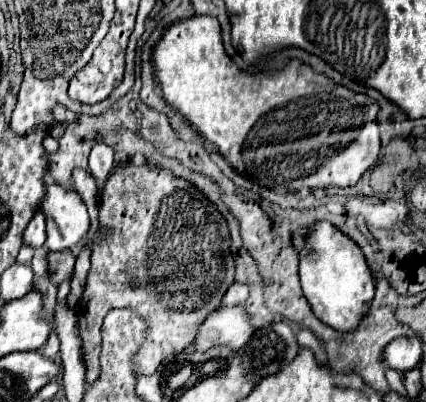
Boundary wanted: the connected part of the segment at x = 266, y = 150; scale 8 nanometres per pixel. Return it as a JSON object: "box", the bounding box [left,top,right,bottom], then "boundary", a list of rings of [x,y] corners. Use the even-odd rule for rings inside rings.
{"box":[153,16,379,190],"boundary":[[[191,16],[175,22],[153,50],[153,64],[165,100],[177,108],[201,136],[211,140],[217,152],[245,178],[265,188],[315,190],[327,186],[355,186],[361,176],[379,160],[379,104],[367,94],[351,92],[349,88],[317,74],[309,64],[293,58],[285,68],[275,72],[243,72],[231,66],[221,40],[221,26],[211,16]]]}

